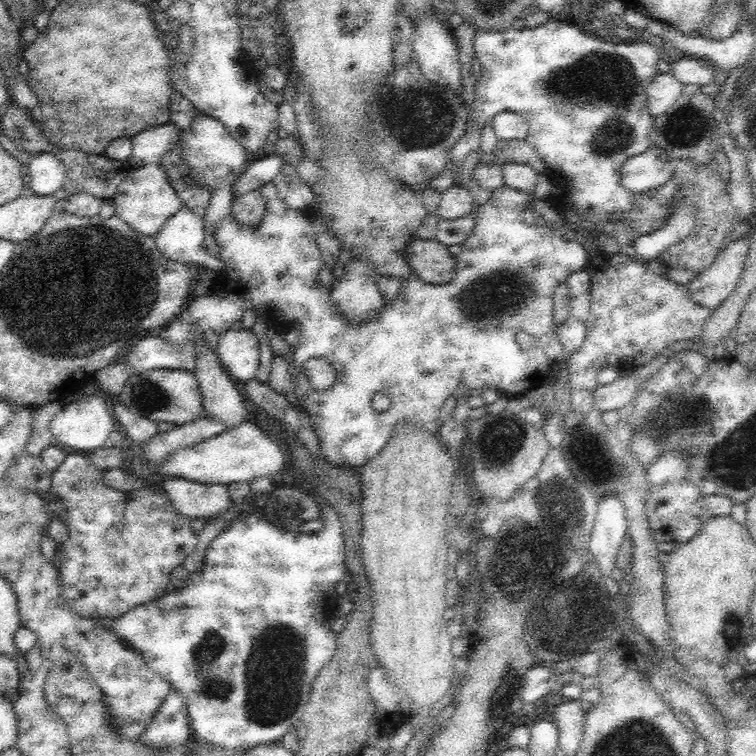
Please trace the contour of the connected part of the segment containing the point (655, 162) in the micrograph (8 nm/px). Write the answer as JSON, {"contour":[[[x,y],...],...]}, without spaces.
{"contour":[[[652,145],[643,154],[624,162],[620,170],[620,184],[634,193],[664,187],[672,179],[672,162],[661,148]]]}

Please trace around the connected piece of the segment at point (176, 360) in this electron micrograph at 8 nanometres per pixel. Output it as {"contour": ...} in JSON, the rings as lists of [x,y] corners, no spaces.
{"contour":[[[156,333],[140,340],[130,350],[127,363],[134,373],[150,369],[176,369],[193,372],[195,369],[194,348],[193,340],[174,343]]]}

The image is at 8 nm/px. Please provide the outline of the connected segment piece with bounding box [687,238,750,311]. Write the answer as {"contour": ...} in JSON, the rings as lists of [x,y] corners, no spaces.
{"contour":[[[743,238],[730,242],[706,270],[687,284],[695,303],[714,311],[734,292],[745,267],[749,240]]]}

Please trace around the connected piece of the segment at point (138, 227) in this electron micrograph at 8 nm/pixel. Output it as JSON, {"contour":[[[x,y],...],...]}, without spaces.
{"contour":[[[148,164],[126,172],[124,180],[117,186],[115,195],[109,201],[116,206],[114,216],[144,236],[158,234],[168,218],[183,208],[183,202],[178,198],[160,164]]]}

